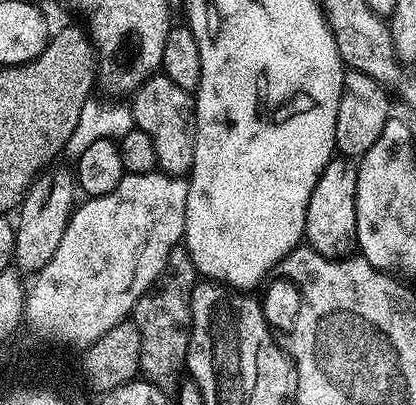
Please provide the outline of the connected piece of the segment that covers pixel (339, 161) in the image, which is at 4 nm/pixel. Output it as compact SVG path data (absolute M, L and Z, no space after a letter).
M346 157L332 158L331 163L319 175L317 185L313 185L313 197L309 197L309 209L305 213L306 246L311 247L326 259L345 259L356 254L357 241L357 173L358 166Z

